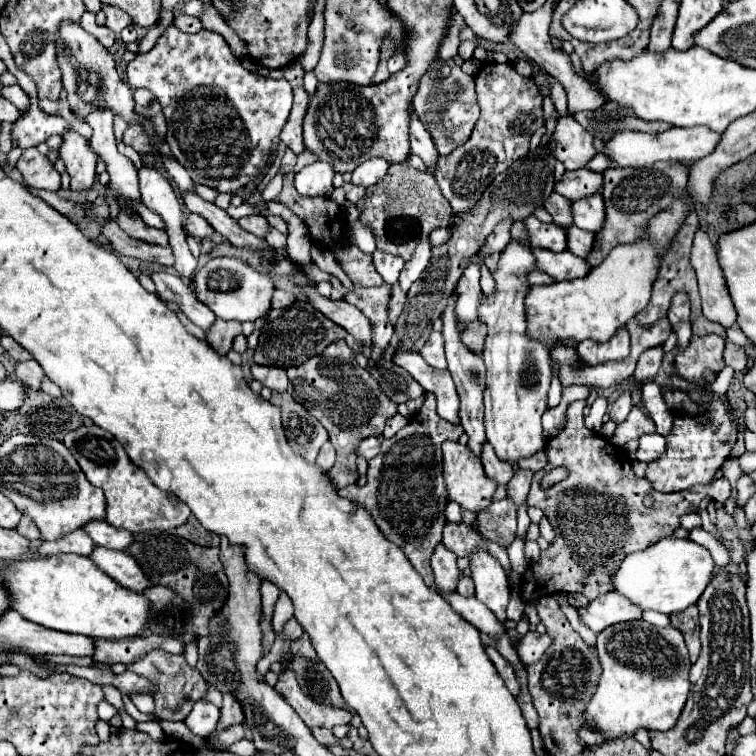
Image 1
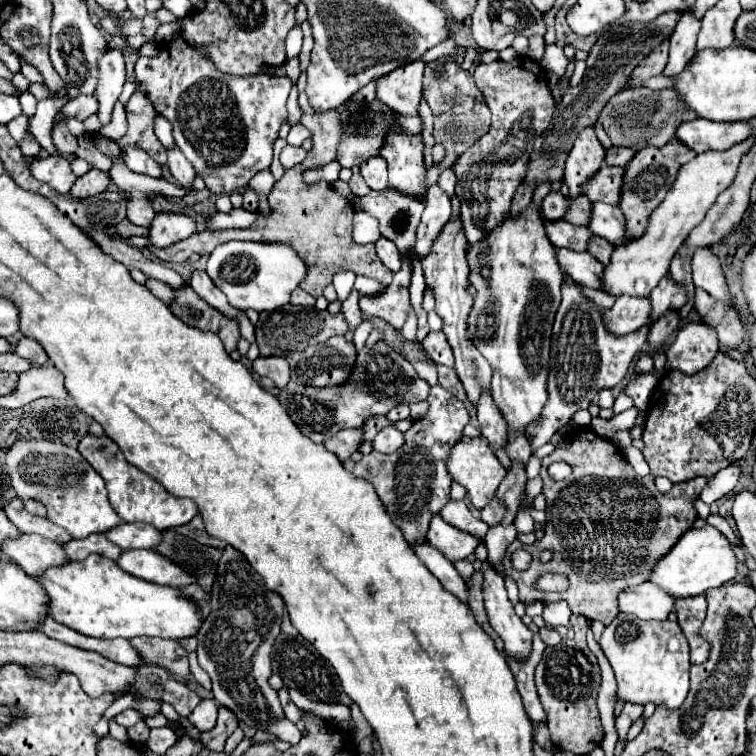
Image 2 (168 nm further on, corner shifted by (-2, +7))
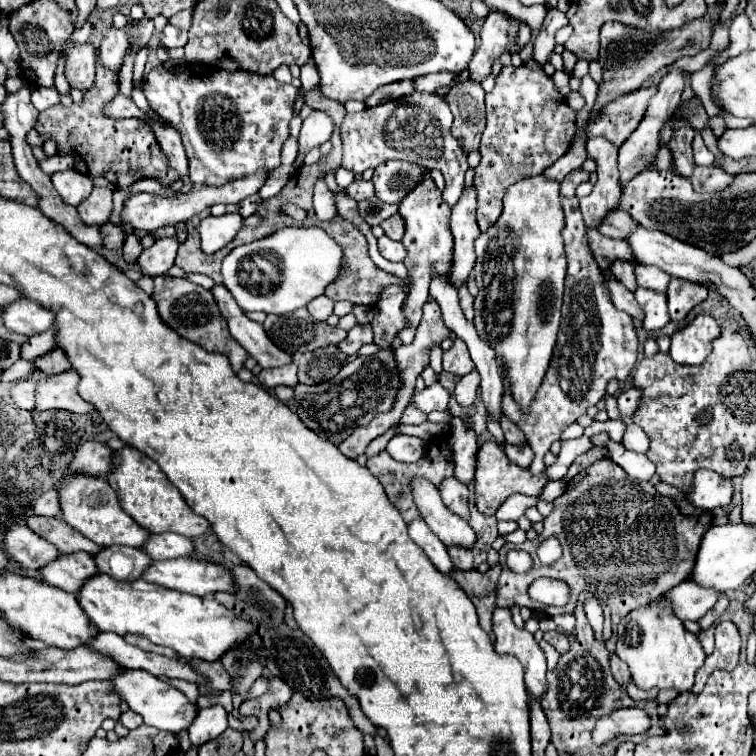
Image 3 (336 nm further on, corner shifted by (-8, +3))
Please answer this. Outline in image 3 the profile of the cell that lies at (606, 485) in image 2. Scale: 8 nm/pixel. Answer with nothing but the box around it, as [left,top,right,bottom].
[496,457,710,627]

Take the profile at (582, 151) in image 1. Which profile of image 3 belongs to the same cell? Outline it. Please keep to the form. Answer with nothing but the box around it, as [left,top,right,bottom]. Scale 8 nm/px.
[580,137,620,227]

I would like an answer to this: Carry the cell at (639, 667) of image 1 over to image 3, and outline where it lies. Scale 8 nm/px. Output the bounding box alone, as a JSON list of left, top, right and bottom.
[616,605,706,693]

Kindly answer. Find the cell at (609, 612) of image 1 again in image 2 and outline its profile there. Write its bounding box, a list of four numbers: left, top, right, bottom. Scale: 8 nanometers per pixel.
[620,583,674,621]

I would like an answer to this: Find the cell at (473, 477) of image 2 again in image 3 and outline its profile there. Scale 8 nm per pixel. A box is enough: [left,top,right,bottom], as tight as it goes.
[474,441,546,515]

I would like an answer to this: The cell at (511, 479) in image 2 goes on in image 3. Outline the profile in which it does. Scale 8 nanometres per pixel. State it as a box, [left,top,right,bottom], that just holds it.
[504,443,534,469]

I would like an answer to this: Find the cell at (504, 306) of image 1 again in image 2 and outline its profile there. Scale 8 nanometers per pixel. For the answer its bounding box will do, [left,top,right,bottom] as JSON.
[466,203,562,431]

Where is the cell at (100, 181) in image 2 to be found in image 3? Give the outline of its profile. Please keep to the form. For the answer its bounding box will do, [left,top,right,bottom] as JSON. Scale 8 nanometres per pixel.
[80,187,112,225]

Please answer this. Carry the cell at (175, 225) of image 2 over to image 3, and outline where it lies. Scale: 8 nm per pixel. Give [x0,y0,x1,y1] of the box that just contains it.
[138,235,180,277]

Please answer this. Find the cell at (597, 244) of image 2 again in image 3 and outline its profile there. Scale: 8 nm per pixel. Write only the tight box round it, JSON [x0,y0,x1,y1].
[610,259,636,291]

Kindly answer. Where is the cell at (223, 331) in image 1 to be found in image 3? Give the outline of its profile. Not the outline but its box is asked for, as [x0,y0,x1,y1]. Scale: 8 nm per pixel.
[152,275,248,373]

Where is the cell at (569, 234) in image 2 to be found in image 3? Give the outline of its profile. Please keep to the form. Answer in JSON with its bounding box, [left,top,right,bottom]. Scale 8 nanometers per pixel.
[586,229,634,271]

